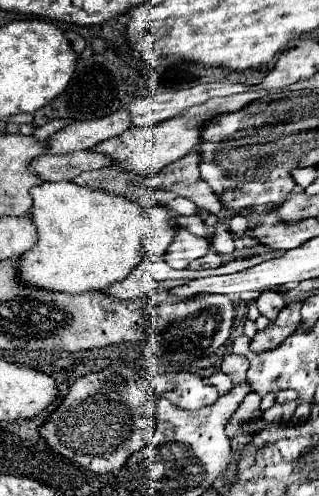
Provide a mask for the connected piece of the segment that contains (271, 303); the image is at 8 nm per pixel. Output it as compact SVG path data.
M267 289L257 297L255 303L257 303L257 309L261 311L261 315L265 315L269 321L275 321L279 311L285 307L285 293Z

